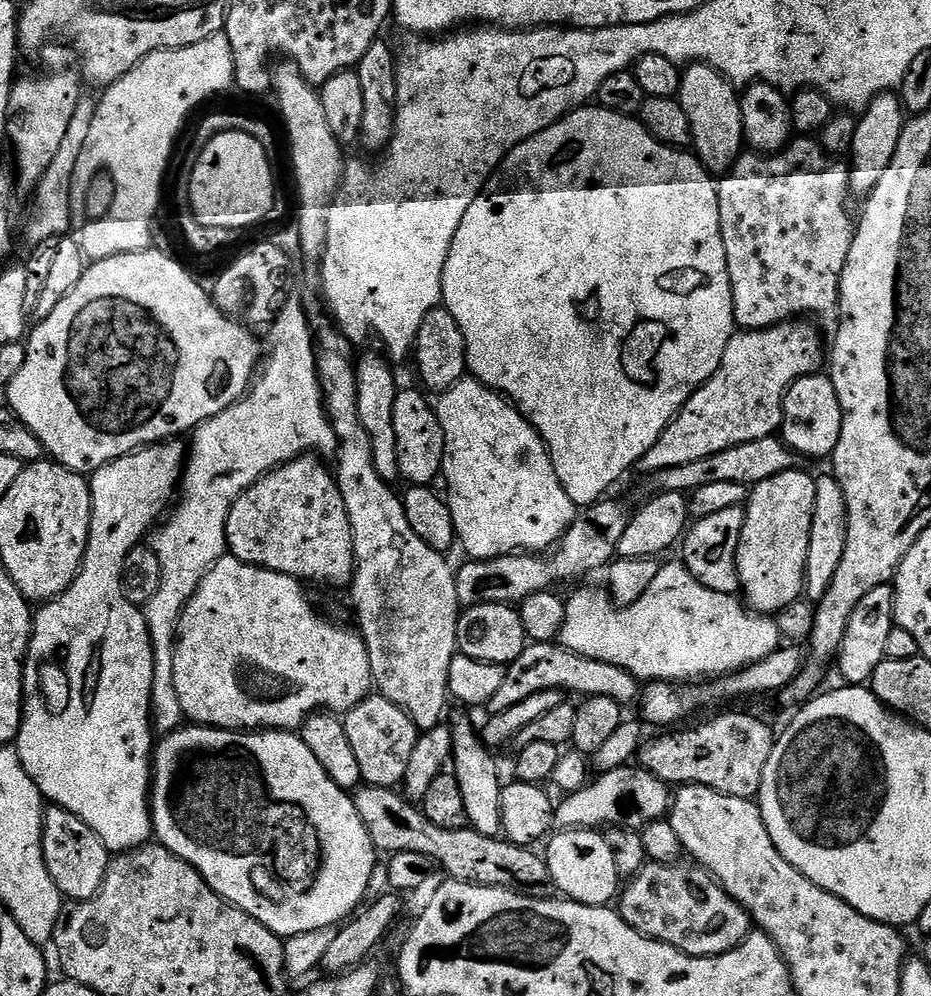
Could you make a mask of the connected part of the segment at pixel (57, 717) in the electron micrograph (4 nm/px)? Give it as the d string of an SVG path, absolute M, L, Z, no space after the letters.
M173 438L159 444L149 444L129 456L123 456L103 464L97 472L91 473L92 517L90 518L90 534L86 542L84 560L80 563L80 573L74 578L62 595L49 600L43 605L41 612L35 613L32 621L32 637L28 643L28 656L24 659L24 717L20 723L20 732L16 735L14 747L20 755L26 774L38 786L40 795L49 805L64 808L70 814L82 818L98 838L107 846L109 853L119 854L141 848L153 839L152 814L150 811L150 781L152 778L152 757L154 755L154 729L152 727L152 687L154 686L154 650L148 623L143 611L124 597L122 586L122 566L126 554L134 550L161 523L160 515L173 507L178 496L178 485L182 480L182 469L186 463L186 444L183 439Z

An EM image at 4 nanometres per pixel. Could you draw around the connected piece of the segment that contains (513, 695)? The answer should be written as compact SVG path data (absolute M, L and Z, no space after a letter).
M532 642L522 650L522 654L518 654L518 658L514 658L512 664L505 667L502 686L498 686L498 691L494 693L494 698L490 698L486 708L489 713L510 710L510 706L530 698L530 694L538 694L551 688L557 688L559 692L565 694L581 692L579 695L584 698L590 696L614 698L614 702L618 702L621 706L629 706L628 704L635 705L639 701L642 684L626 669L572 653L559 642L547 644Z

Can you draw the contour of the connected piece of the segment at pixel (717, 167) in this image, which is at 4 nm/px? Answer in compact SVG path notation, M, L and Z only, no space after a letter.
M690 64L683 69L680 77L678 99L682 110L686 110L686 118L690 118L691 147L696 159L713 174L731 172L745 147L742 110L737 89L718 70L705 64Z

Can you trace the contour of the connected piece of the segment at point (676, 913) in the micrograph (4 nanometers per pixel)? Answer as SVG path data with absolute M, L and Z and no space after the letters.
M651 862L645 863L644 869L637 872L635 876L631 877L627 881L628 889L623 892L619 897L620 904L618 903L618 911L623 920L630 925L634 930L638 930L641 936L649 936L652 940L660 940L664 944L674 946L678 951L684 952L688 956L721 956L723 952L729 952L739 946L744 940L745 936L750 932L750 917L748 911L740 905L734 898L730 898L730 894L726 894L726 890L717 882L711 874L704 868L701 868L699 864L695 862L677 862L674 864L654 864Z

